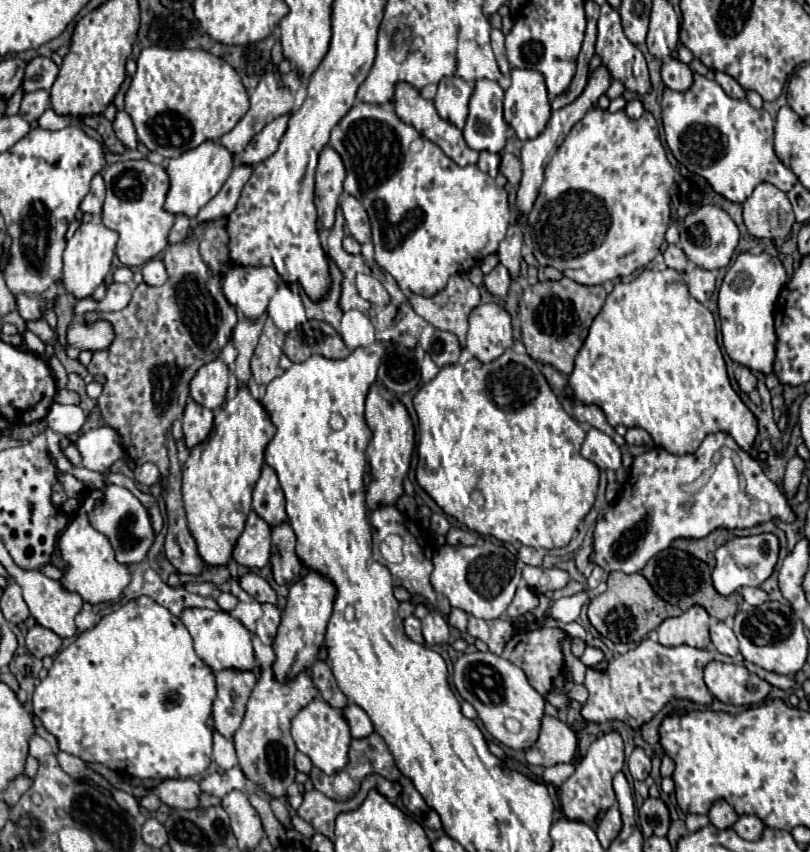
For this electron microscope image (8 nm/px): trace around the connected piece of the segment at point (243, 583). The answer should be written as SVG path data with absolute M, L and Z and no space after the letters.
M253 572L241 576L241 578L239 578L239 586L241 586L249 596L253 596L257 602L273 602L273 604L277 604L277 594L273 592L273 588L271 588L261 576L257 576L257 574L253 574Z

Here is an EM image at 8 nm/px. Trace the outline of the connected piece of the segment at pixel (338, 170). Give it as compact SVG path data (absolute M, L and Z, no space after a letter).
M325 146L319 154L319 164L315 172L315 206L323 228L331 228L335 222L335 210L343 192L343 180L343 160L335 150L331 150L331 146Z

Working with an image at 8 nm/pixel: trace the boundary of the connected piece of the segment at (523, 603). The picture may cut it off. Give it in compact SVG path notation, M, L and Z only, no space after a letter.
M521 580L519 586L517 586L517 592L515 592L515 598L513 598L513 602L509 604L509 608L507 608L507 616L509 616L509 618L519 618L519 616L531 612L533 608L537 608L537 604L539 604L537 594L533 594L533 592L527 588L527 584Z

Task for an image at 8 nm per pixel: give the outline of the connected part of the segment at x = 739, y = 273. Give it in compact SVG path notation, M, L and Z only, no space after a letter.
M743 252L735 258L735 262L729 266L723 284L719 288L719 318L721 318L721 332L723 332L723 346L725 352L729 354L729 358L753 372L761 372L761 374L769 374L773 372L773 360L775 360L775 328L773 328L773 308L775 308L775 300L781 292L781 288L787 282L787 274L783 264L779 262L779 258L761 252L761 254L749 254Z

